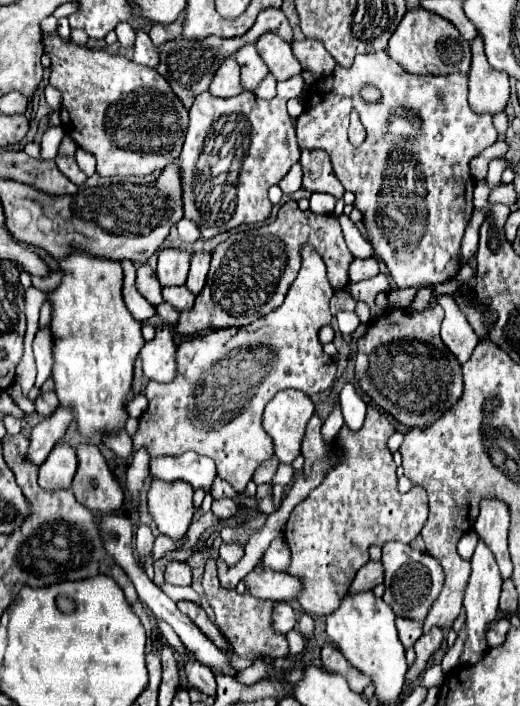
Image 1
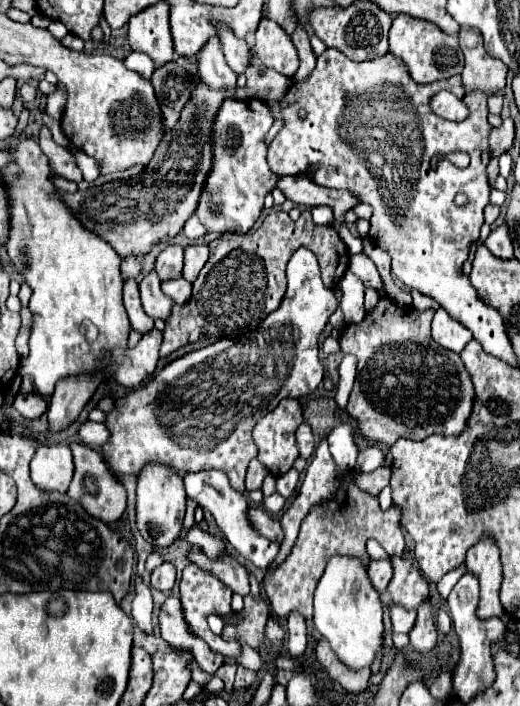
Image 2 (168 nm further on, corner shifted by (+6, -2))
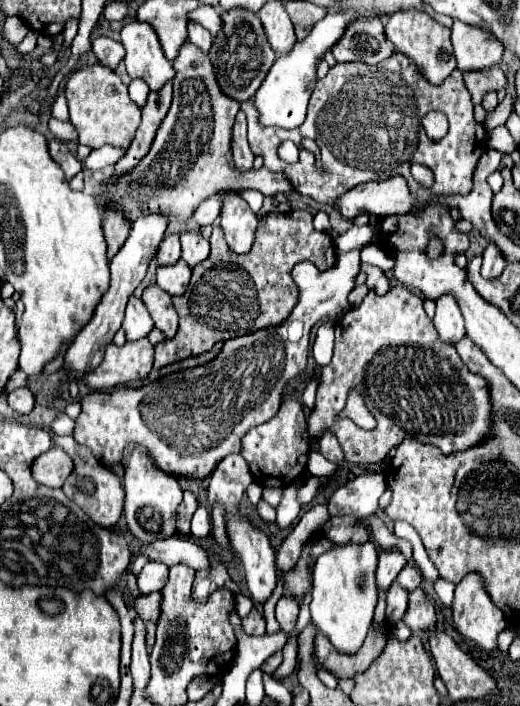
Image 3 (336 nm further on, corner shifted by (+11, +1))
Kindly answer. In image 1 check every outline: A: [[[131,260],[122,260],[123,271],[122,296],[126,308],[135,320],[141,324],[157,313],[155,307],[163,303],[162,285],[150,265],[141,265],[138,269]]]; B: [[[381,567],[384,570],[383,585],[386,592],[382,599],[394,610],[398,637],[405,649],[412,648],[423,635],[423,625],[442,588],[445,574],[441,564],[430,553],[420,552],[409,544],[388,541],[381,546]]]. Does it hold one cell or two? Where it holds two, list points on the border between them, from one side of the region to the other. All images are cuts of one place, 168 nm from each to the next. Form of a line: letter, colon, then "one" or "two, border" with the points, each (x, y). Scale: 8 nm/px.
A: two, border (137, 269), (134, 278), (135, 287), (154, 307)
B: two, border (397, 617), (411, 619), (422, 625)

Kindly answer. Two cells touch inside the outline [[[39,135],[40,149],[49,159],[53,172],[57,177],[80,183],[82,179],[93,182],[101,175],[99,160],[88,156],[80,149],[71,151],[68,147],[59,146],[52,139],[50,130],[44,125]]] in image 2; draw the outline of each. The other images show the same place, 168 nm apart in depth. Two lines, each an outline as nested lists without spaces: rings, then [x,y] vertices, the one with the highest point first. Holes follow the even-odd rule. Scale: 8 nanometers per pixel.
[[[44,125],[39,135],[40,149],[49,159],[55,175],[75,183],[82,182],[83,173],[76,162],[73,151],[56,144],[50,130]]]
[[[80,149],[73,150],[76,162],[83,173],[83,179],[87,182],[93,182],[101,175],[101,163],[82,152]]]

